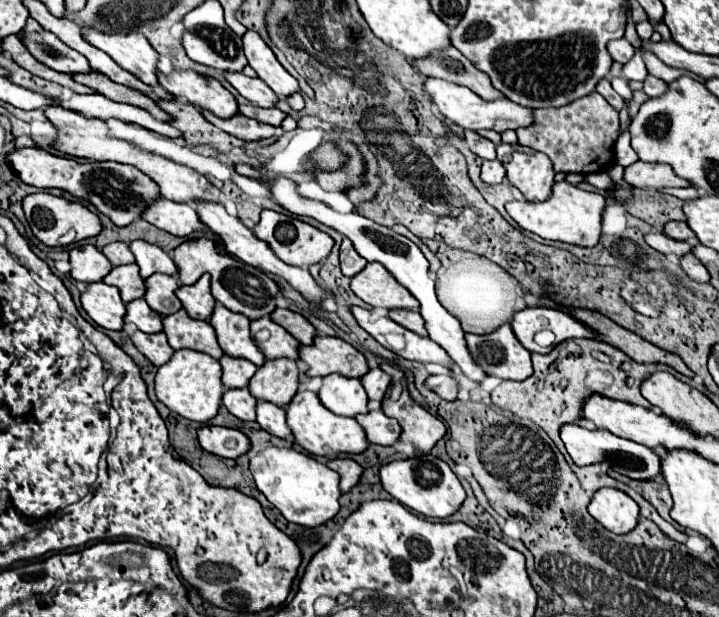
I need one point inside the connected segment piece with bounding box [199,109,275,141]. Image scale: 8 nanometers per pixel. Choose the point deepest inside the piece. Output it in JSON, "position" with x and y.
{"position":[239,126]}

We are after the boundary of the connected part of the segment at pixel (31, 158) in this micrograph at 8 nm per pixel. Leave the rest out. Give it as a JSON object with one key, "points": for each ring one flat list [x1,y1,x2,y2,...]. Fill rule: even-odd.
{"points":[[31,147,31,149,11,151,7,155,7,163,23,183,33,185,37,189,57,187,57,189,69,191,75,197,87,199,119,227,129,225,131,221,139,219,145,205,159,197,159,187,147,175,139,173,139,169,133,169,131,165,123,165,115,161,103,161,103,163,91,161,91,163,81,165,75,159,57,157,45,149]]}

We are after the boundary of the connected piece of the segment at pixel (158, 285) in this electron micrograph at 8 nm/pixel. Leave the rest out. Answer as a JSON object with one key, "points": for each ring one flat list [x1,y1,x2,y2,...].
{"points":[[151,275,149,279,145,279,147,285,147,293,145,293,145,301,149,303,149,307,153,311,157,311,159,315,167,317,169,313,177,313,183,305,177,299,175,291,179,289,179,279,173,275]]}

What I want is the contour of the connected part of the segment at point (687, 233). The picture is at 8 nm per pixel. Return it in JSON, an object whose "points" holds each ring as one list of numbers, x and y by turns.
{"points":[[671,221,665,225,665,233,667,237,675,239,675,241,693,241,695,233,691,233,689,225,685,221]]}

